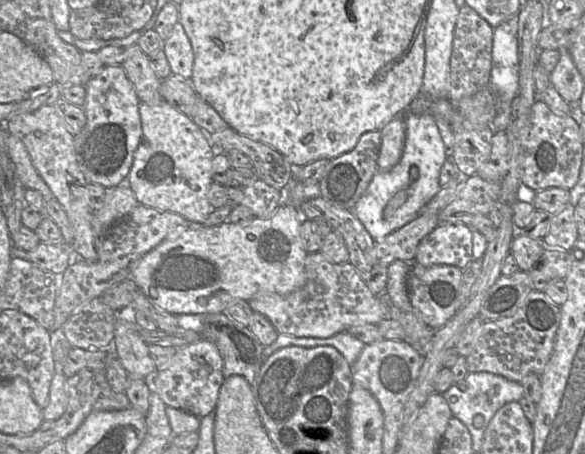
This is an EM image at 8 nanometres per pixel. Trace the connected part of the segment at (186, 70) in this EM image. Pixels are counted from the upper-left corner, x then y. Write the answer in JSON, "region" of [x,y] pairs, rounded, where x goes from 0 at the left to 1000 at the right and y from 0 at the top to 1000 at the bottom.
{"region":[[[304,46],[280,93],[279,110],[296,165],[328,176],[333,121],[315,59]]]}

